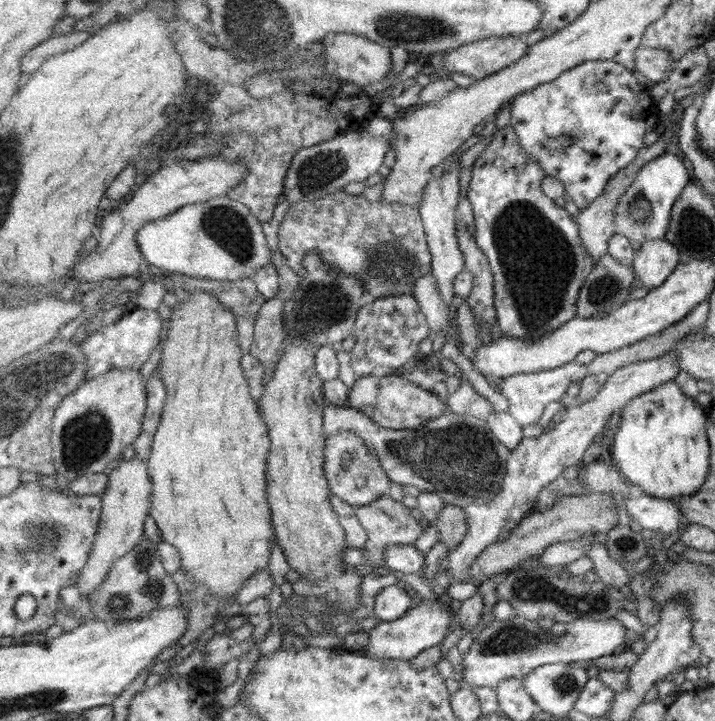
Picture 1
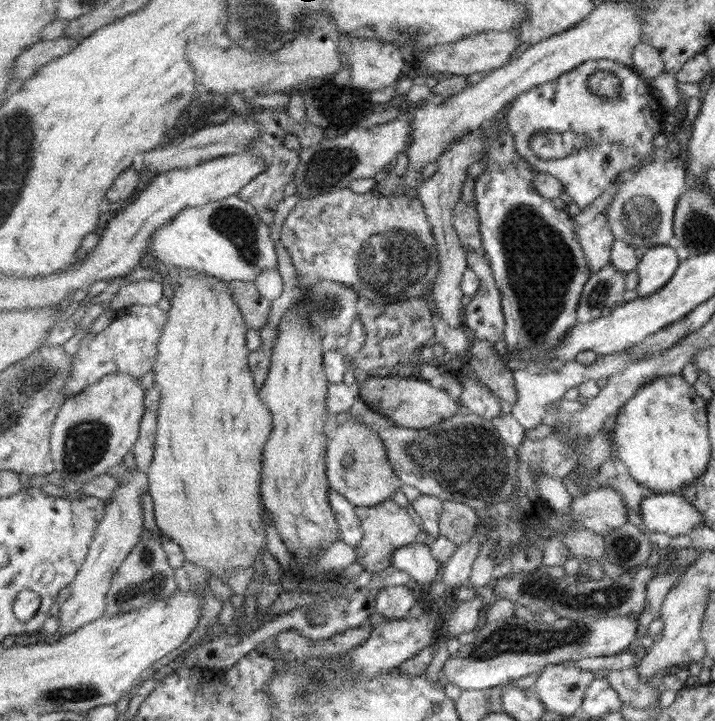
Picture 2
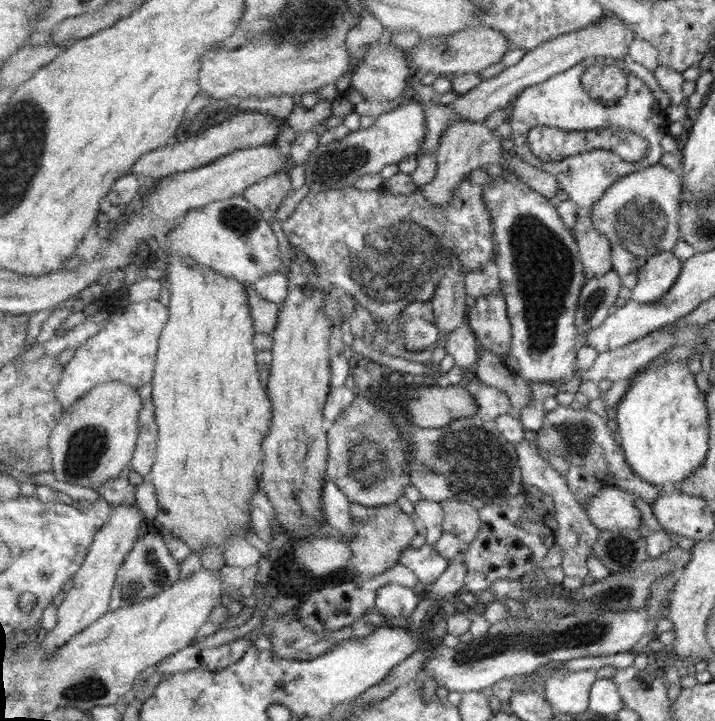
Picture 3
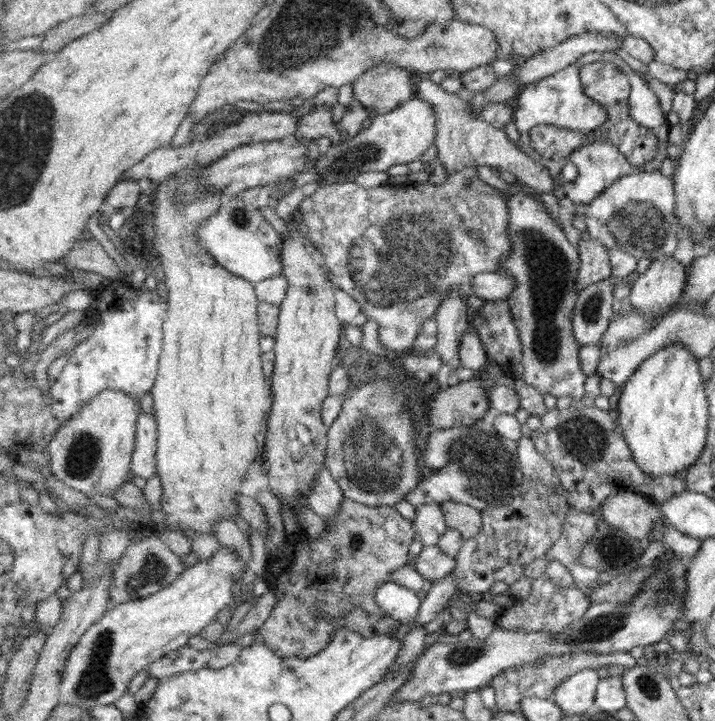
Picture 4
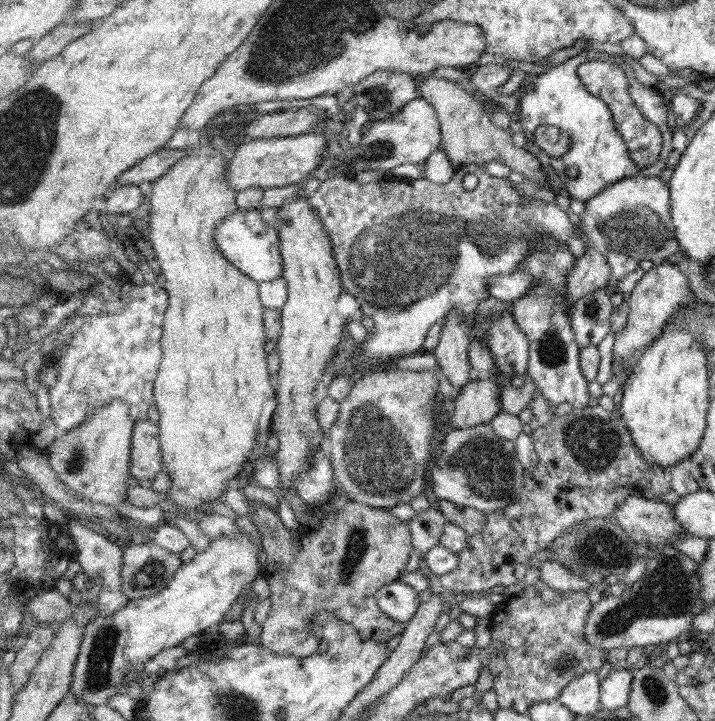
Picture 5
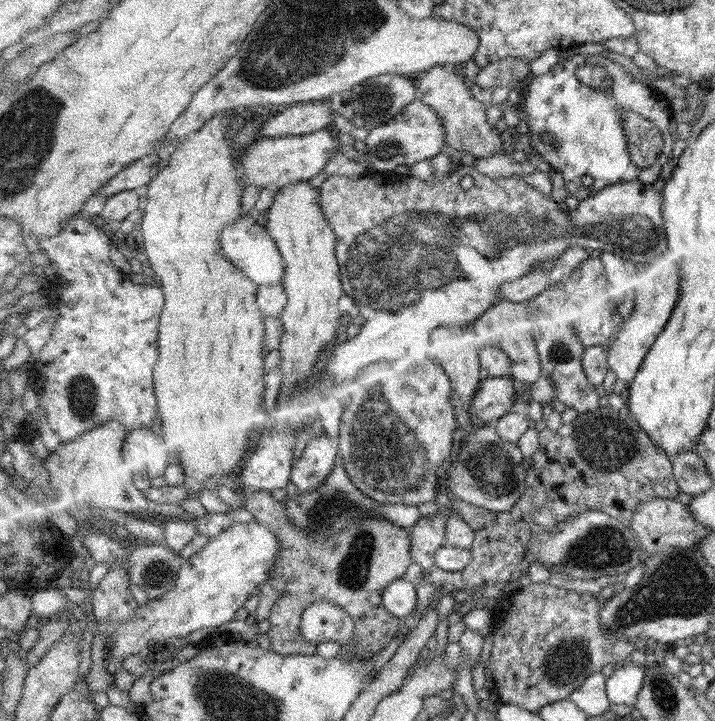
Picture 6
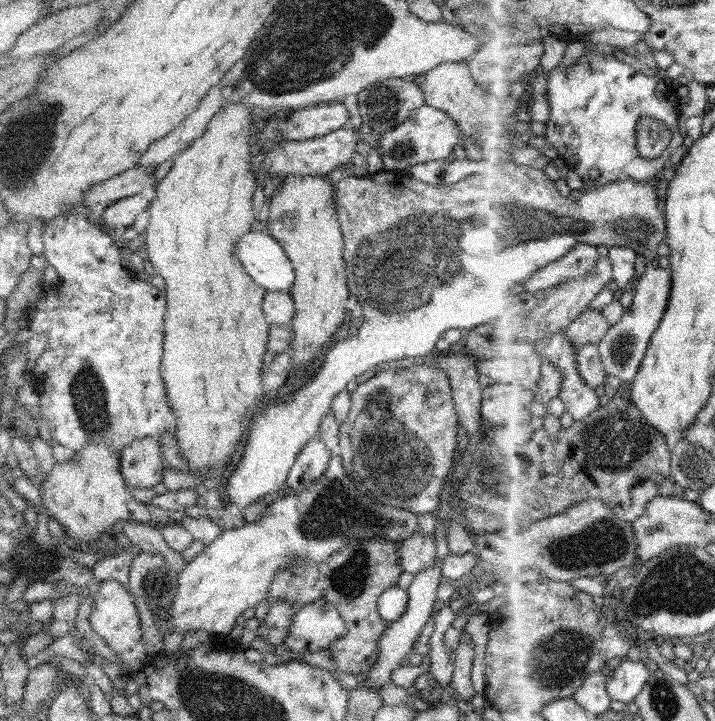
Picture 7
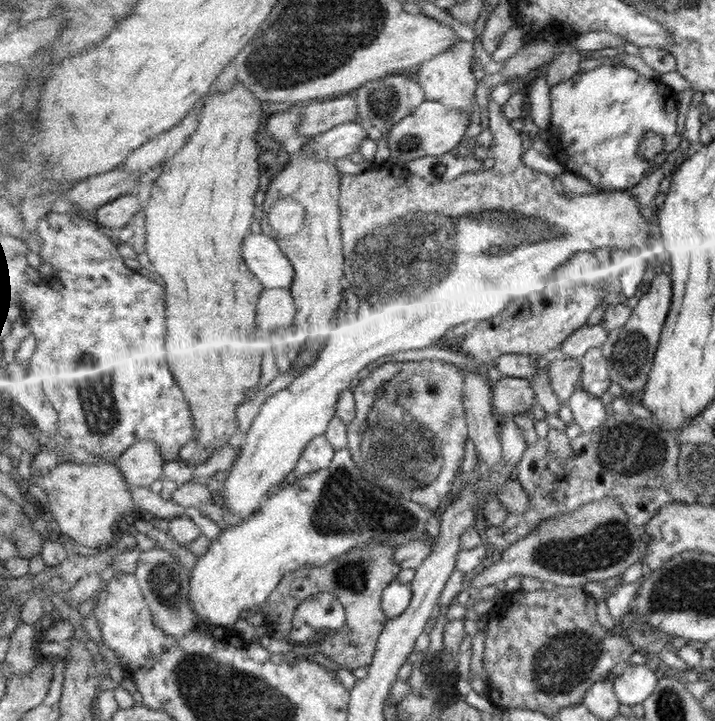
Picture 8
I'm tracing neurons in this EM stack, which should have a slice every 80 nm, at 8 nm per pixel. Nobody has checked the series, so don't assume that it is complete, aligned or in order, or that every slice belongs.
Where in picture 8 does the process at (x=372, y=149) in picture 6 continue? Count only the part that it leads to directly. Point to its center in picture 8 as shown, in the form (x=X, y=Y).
(x=435, y=130)

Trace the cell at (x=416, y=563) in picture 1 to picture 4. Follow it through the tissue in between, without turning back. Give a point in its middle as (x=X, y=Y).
(x=433, y=563)

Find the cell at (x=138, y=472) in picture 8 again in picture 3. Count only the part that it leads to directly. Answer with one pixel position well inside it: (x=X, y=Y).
(x=148, y=449)

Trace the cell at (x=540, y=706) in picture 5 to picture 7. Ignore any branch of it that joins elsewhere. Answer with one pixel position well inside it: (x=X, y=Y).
(x=571, y=719)

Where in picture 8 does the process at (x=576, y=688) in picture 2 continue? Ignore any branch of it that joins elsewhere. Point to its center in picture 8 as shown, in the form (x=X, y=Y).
(x=601, y=699)

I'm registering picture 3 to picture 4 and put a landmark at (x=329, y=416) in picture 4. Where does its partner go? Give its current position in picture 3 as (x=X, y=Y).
(x=329, y=416)

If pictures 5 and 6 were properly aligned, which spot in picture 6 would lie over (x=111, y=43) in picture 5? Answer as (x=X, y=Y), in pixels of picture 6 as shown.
(x=107, y=45)

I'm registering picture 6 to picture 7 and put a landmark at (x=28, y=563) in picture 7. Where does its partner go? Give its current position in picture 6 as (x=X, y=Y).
(x=32, y=556)

